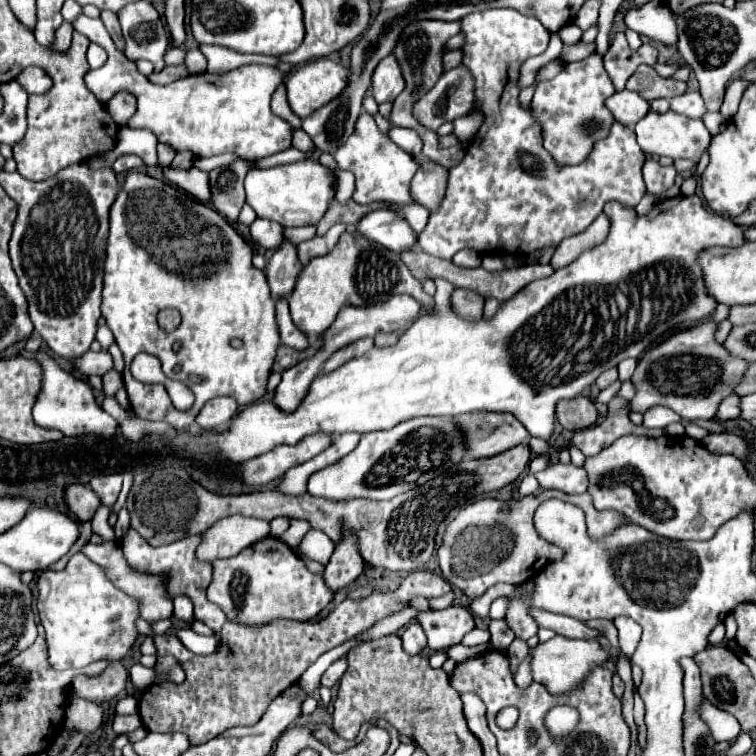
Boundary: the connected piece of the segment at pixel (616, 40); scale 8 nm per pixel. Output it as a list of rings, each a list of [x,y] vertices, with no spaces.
[[[616,34],[612,38],[612,44],[608,48],[608,52],[604,54],[604,68],[610,74],[616,90],[624,90],[624,84],[628,82],[628,78],[636,72],[636,68],[640,64],[650,64],[656,66],[656,48],[638,48],[632,50],[626,42],[624,34]]]

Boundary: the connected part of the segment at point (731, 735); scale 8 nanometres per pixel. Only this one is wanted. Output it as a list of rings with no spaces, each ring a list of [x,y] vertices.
[[[710,702],[702,704],[702,720],[710,726],[710,732],[718,742],[732,742],[742,732],[740,722],[732,714],[710,706]]]

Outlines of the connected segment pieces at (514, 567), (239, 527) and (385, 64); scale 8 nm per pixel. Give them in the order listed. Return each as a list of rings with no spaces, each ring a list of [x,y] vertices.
[[[544,490],[540,496],[526,496],[526,498],[510,498],[504,504],[510,504],[510,514],[504,514],[502,502],[496,498],[480,498],[468,506],[464,506],[458,516],[446,526],[442,546],[438,548],[438,564],[442,570],[442,576],[462,590],[464,596],[476,598],[482,596],[490,586],[498,582],[520,586],[524,580],[534,578],[548,562],[562,560],[564,552],[542,540],[534,528],[534,512],[536,508],[550,498],[560,498],[566,502],[572,502],[580,506],[586,514],[586,526],[588,536],[594,540],[602,540],[608,534],[612,534],[616,528],[624,526],[628,520],[624,514],[616,510],[596,510],[592,504],[590,494],[570,496],[560,490]]]
[[[228,516],[218,520],[206,534],[202,534],[202,544],[196,550],[198,558],[212,562],[214,558],[236,556],[254,542],[270,534],[270,524],[258,518]]]
[[[390,54],[384,60],[380,60],[380,64],[374,70],[374,76],[372,76],[374,100],[378,104],[394,102],[402,90],[404,90],[404,78],[396,58]]]

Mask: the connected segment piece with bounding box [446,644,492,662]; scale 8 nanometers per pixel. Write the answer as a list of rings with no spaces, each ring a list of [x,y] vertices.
[[[456,644],[456,646],[452,646],[452,648],[446,650],[446,656],[452,658],[452,660],[456,660],[456,662],[462,662],[466,658],[474,658],[478,654],[484,654],[488,650],[492,650],[490,644],[482,644],[482,646],[474,646],[474,648],[466,648],[462,644]]]

